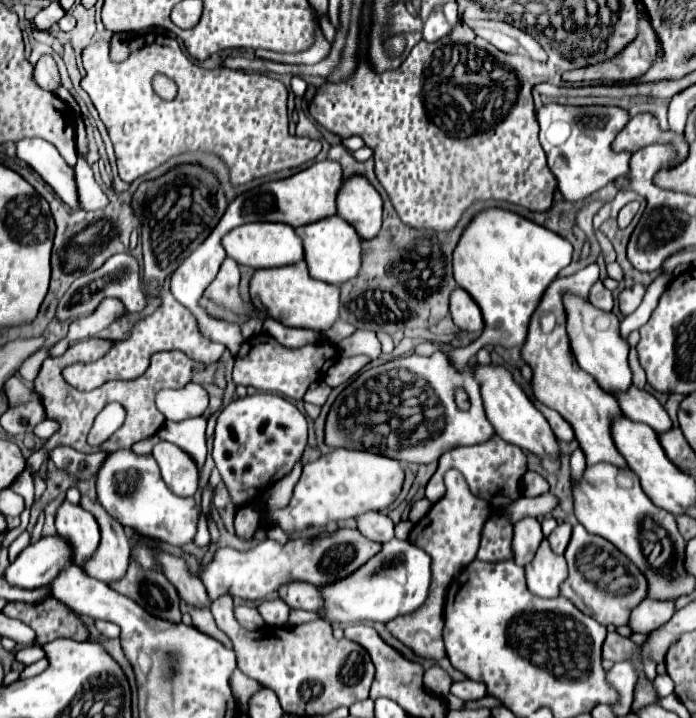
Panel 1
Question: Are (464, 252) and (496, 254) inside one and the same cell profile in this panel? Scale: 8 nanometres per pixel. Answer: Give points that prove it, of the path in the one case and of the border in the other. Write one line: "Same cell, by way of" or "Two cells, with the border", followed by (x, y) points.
Same cell, by way of (480, 253)

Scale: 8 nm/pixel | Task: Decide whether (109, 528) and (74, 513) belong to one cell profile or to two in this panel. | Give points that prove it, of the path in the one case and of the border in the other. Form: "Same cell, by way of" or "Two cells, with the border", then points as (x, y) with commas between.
Two cells, with the border (79, 565), (83, 565), (88, 558), (92, 557), (101, 538), (96, 518), (87, 510), (84, 510), (80, 503)

